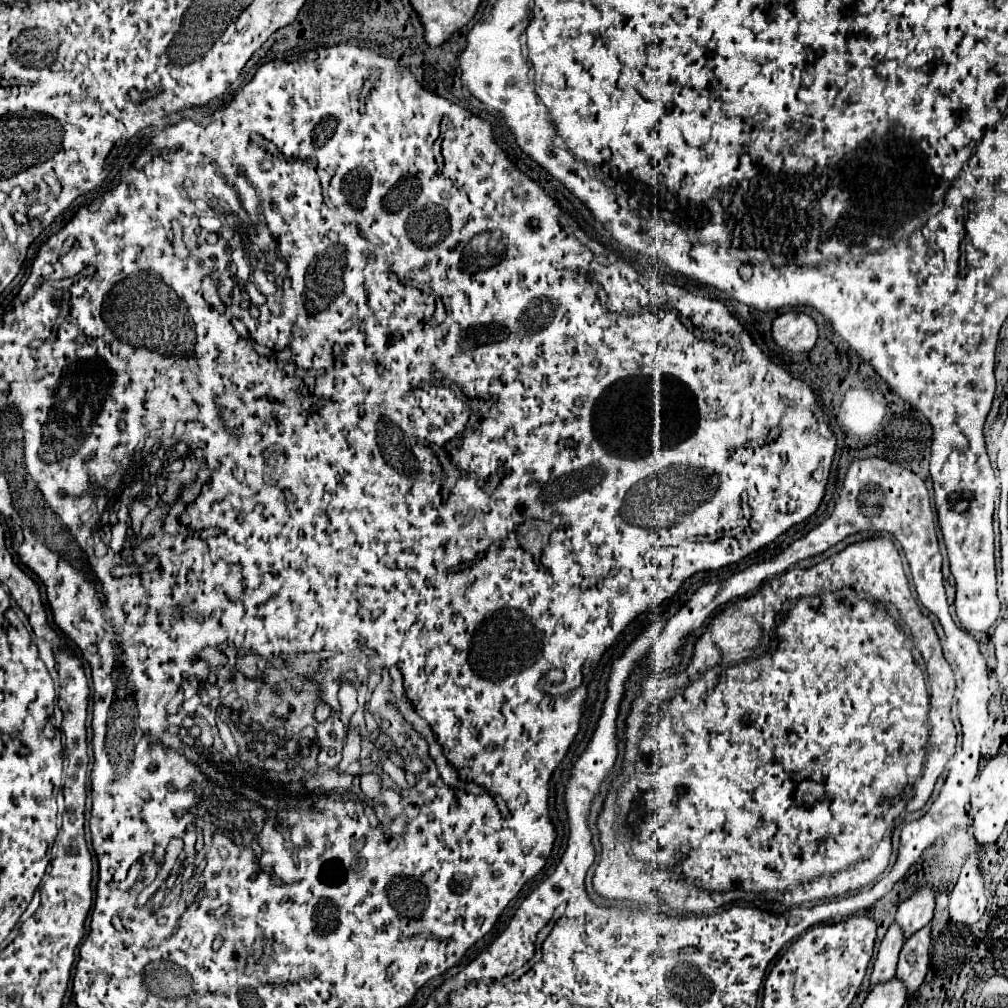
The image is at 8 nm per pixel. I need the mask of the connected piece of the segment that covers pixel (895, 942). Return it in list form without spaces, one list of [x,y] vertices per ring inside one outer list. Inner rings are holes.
[[[892,923],[888,933],[884,935],[882,943],[880,943],[880,949],[878,949],[874,971],[872,971],[872,977],[870,977],[872,985],[876,985],[878,981],[888,981],[890,977],[896,975],[898,953],[902,949],[902,943],[904,943],[902,929],[896,923]]]

